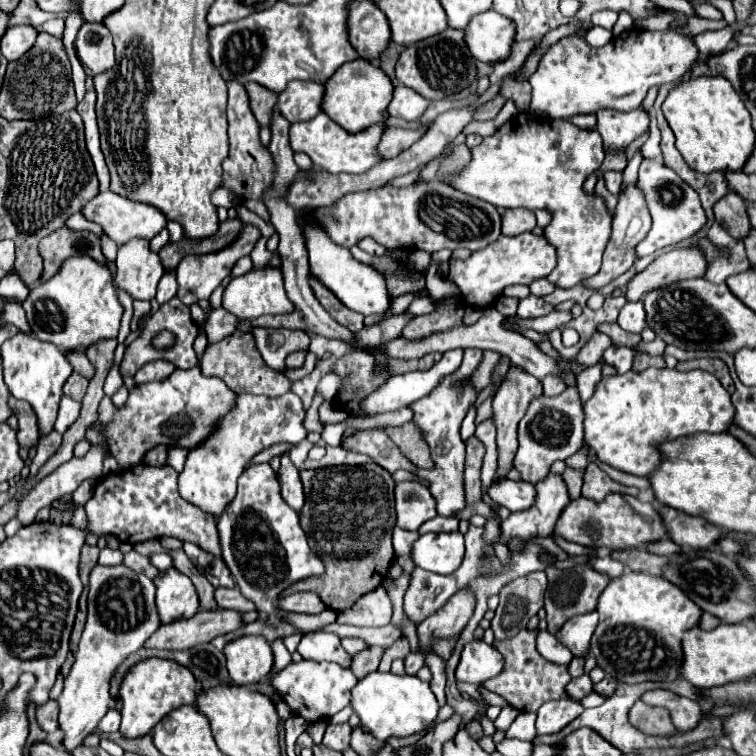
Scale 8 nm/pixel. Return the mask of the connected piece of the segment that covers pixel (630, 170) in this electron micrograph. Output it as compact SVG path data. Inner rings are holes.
M636 152L631 161L629 161L627 167L623 171L623 183L621 185L619 194L623 192L626 186L637 182L638 170L642 159L643 157L640 155L640 153Z

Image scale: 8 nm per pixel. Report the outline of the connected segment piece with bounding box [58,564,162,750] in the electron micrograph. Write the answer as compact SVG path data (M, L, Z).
M96 564L90 572L88 592L88 620L80 638L76 660L70 674L64 678L64 690L58 698L60 704L60 728L64 730L64 746L74 750L82 740L98 726L100 718L110 708L110 680L118 666L162 626L154 604L154 582L138 572L132 572L124 564L102 566Z

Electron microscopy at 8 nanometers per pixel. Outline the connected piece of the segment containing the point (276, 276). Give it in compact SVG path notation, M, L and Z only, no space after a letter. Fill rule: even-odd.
M272 266L252 268L250 272L246 272L238 278L232 278L224 290L222 306L228 312L232 312L244 320L252 320L252 318L258 318L264 314L288 314L294 310L292 302L286 296L286 290L284 290L282 272L280 272L280 268L272 268Z

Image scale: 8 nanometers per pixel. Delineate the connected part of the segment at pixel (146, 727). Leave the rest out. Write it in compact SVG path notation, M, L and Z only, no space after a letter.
M148 658L140 664L136 664L124 678L120 688L120 700L122 700L122 724L120 734L126 738L142 738L154 730L154 726L172 710L194 704L198 698L198 682L184 668L182 664L162 660L162 658Z

